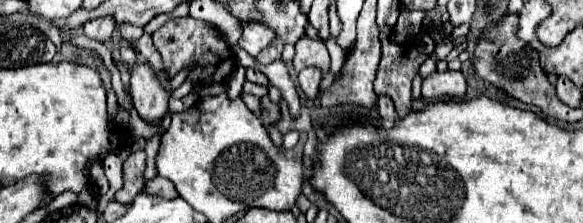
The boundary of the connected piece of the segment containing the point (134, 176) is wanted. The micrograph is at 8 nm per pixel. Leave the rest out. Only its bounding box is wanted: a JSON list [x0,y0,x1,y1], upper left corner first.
[115,151,146,204]

